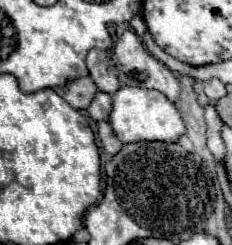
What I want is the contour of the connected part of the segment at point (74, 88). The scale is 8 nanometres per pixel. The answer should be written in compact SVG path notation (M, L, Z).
M80 77L70 81L64 87L64 99L74 107L74 109L86 109L96 93L96 85L92 85L90 77Z

